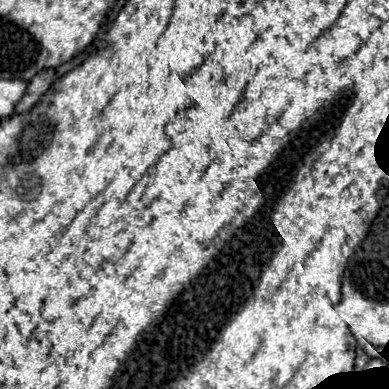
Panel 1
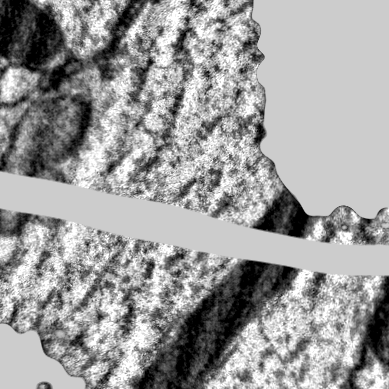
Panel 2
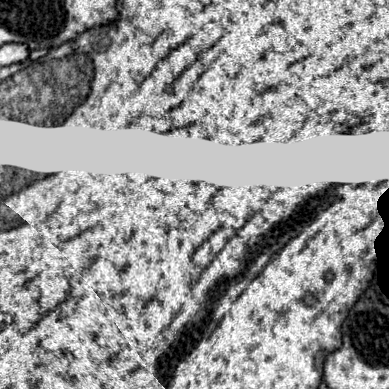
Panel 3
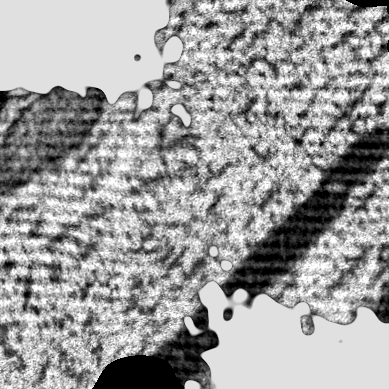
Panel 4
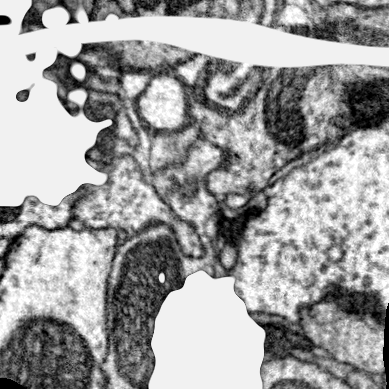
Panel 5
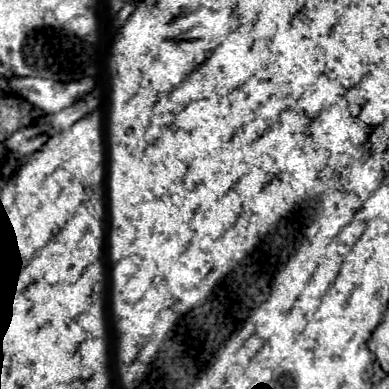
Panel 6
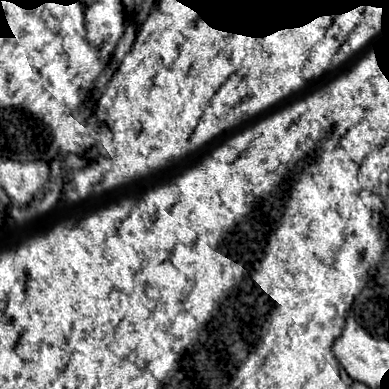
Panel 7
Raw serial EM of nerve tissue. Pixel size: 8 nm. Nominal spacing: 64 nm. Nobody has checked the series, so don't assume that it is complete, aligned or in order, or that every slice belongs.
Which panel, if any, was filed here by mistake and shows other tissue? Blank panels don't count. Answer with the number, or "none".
5

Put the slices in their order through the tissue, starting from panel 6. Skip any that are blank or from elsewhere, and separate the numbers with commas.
6, 7, 1, 2, 4, 3

